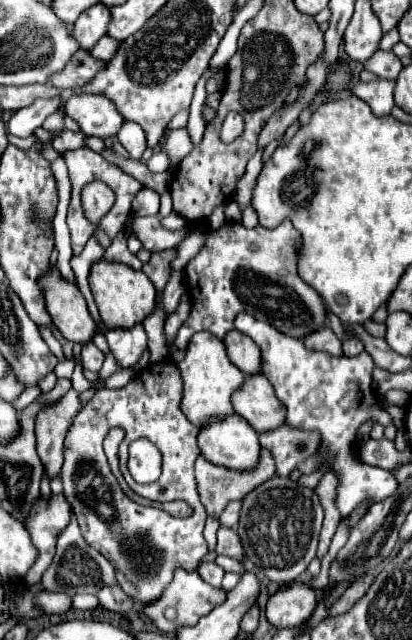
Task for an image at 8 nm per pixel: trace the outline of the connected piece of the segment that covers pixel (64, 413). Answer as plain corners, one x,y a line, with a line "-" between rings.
71,389
57,401
55,407
47,407
47,411
37,413
35,421
37,455
49,479
57,477
61,471
65,431
71,425
73,417
79,413
79,409
81,409
79,393

